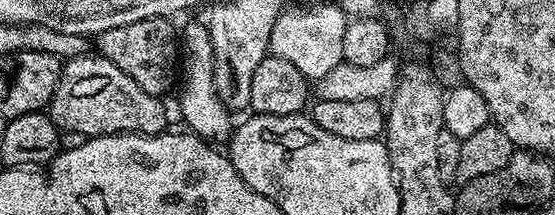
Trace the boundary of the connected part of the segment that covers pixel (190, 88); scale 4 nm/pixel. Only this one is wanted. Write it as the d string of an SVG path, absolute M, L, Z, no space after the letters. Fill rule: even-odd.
M192 21L185 29L182 29L182 49L184 52L182 57L182 85L184 81L184 90L179 90L178 96L184 116L183 124L197 137L202 137L209 143L227 142L234 128L234 121L228 118L231 117L230 111L218 99L214 87L212 43L207 24L200 22L199 25L198 22Z

